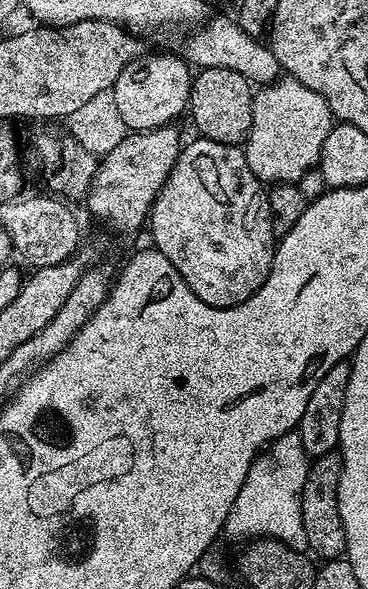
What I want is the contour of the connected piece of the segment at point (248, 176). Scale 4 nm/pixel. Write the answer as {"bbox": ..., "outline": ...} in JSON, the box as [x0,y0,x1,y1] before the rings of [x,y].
{"bbox":[150,137,278,307],"outline":[[[196,137],[193,143],[185,142],[180,148],[180,158],[176,160],[176,164],[172,167],[172,172],[168,175],[167,181],[164,182],[162,189],[156,195],[156,200],[152,202],[150,227],[151,223],[152,239],[156,242],[153,243],[155,250],[160,251],[170,261],[170,265],[174,265],[174,269],[178,269],[178,273],[182,273],[186,285],[190,285],[193,293],[202,301],[206,301],[206,305],[211,307],[233,307],[242,301],[246,301],[261,287],[272,271],[272,258],[276,255],[278,239],[277,236],[272,234],[272,218],[270,217],[270,205],[268,204],[266,187],[256,178],[256,175],[250,169],[250,165],[246,165],[246,157],[239,146],[231,143],[210,141],[203,137]]]}

